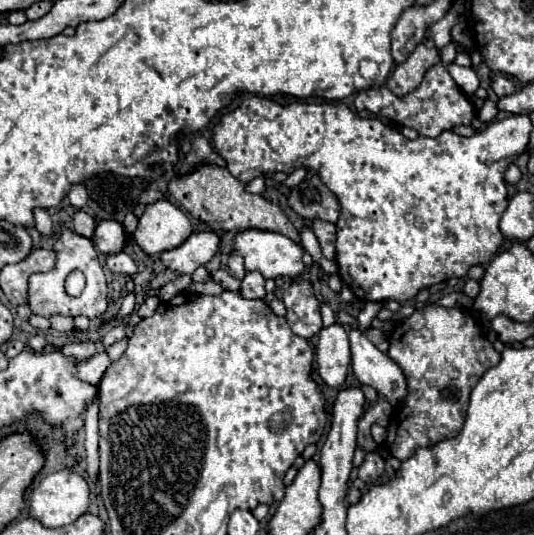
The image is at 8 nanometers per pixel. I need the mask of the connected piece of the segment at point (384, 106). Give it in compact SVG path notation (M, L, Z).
M435 64L427 70L423 82L419 84L417 90L409 92L407 96L397 98L395 94L391 94L387 90L387 86L379 86L379 88L367 88L361 90L355 96L355 108L357 110L369 110L377 116L383 116L399 126L409 126L415 128L419 132L419 136L427 136L427 138L437 138L441 132L451 130L453 126L459 124L471 124L473 120L473 104L471 100L461 92L461 88L453 82L453 78L449 76L447 68L443 64Z

